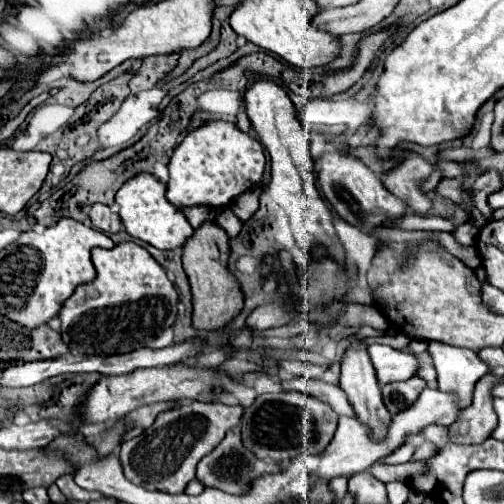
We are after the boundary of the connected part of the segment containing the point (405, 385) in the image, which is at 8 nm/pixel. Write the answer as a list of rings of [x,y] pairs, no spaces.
[[[414,375],[414,379],[402,381],[402,383],[382,385],[382,397],[384,397],[386,409],[392,415],[396,415],[396,411],[404,411],[404,407],[410,407],[412,403],[416,403],[416,399],[424,387],[426,387],[426,381],[418,375]]]

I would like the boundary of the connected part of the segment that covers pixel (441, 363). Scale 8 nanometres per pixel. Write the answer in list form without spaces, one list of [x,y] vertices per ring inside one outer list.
[[[438,341],[428,343],[428,355],[438,373],[438,389],[458,393],[458,405],[460,409],[466,409],[472,403],[476,381],[488,373],[488,367],[474,351],[454,349],[452,345]]]

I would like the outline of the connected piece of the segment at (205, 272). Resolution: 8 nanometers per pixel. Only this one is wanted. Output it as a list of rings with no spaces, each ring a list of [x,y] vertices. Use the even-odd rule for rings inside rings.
[[[204,221],[198,229],[194,229],[194,235],[188,237],[182,249],[184,249],[182,253],[184,271],[190,279],[192,295],[194,295],[194,319],[192,319],[194,327],[196,329],[224,327],[242,309],[242,293],[238,281],[226,267],[228,253],[230,253],[226,231],[214,221]]]

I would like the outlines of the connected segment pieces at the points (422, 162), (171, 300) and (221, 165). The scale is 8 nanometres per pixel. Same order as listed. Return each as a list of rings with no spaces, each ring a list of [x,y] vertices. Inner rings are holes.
[[[404,151],[404,157],[400,159],[400,163],[394,169],[382,173],[380,179],[390,193],[394,193],[414,211],[426,213],[432,207],[432,203],[418,189],[418,181],[428,177],[430,173],[432,173],[432,165],[426,159],[422,159],[414,151]]]
[[[118,243],[112,249],[92,249],[92,263],[96,267],[96,279],[92,283],[80,285],[74,295],[64,303],[60,311],[62,329],[60,335],[72,353],[78,355],[112,355],[128,353],[138,347],[148,347],[164,329],[172,327],[178,317],[178,291],[174,283],[166,277],[164,269],[154,261],[154,257],[136,243]]]
[[[206,121],[198,129],[190,131],[174,149],[168,163],[170,179],[166,197],[178,207],[222,207],[244,191],[254,189],[262,181],[264,165],[264,145],[256,137],[244,133],[230,121]]]

